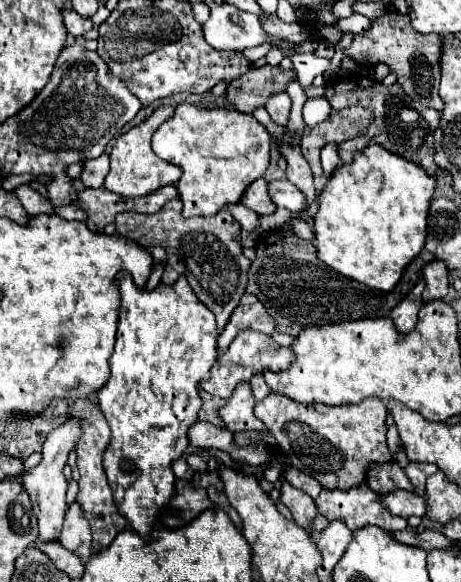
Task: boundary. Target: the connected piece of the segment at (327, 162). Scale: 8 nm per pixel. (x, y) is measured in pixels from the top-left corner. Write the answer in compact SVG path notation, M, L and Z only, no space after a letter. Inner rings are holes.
M324 146L322 148L322 168L326 174L332 174L334 168L338 168L342 162L338 158L338 152L336 152L336 146Z

